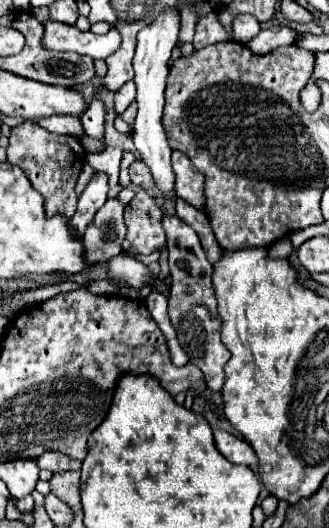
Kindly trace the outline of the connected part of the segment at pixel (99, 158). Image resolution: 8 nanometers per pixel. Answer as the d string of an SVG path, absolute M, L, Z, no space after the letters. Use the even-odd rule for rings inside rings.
M105 147L105 151L87 155L85 162L89 163L95 171L107 171L111 177L111 187L119 181L119 157L123 157L123 149L119 147Z

